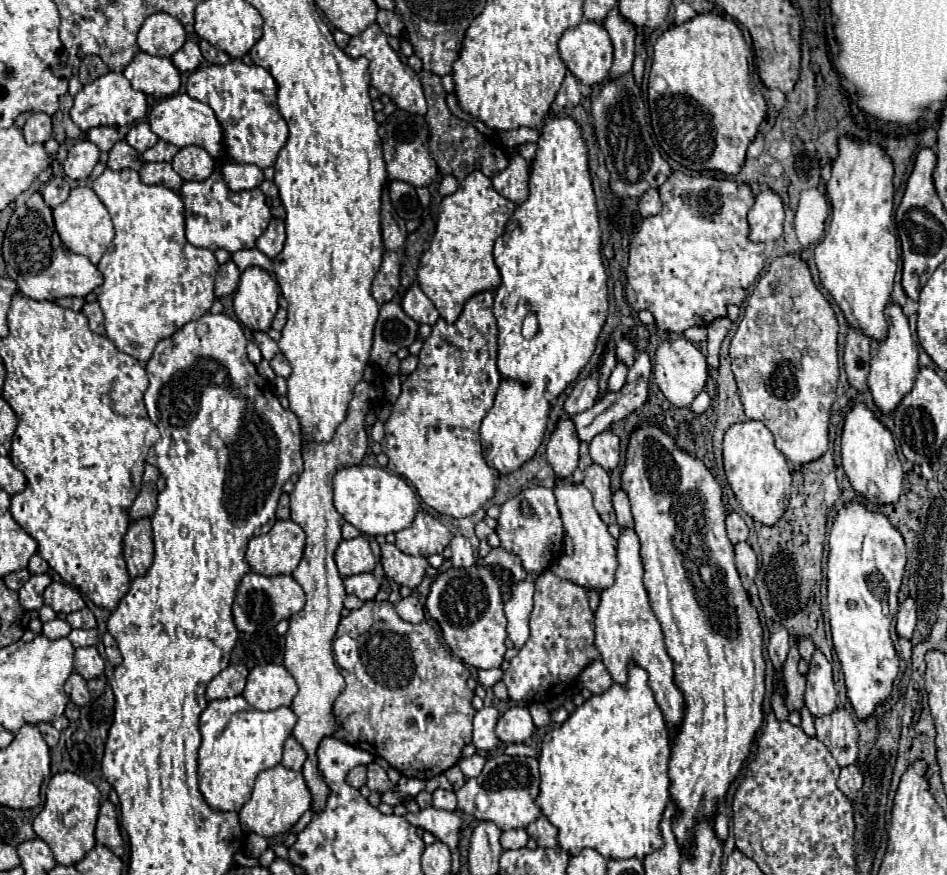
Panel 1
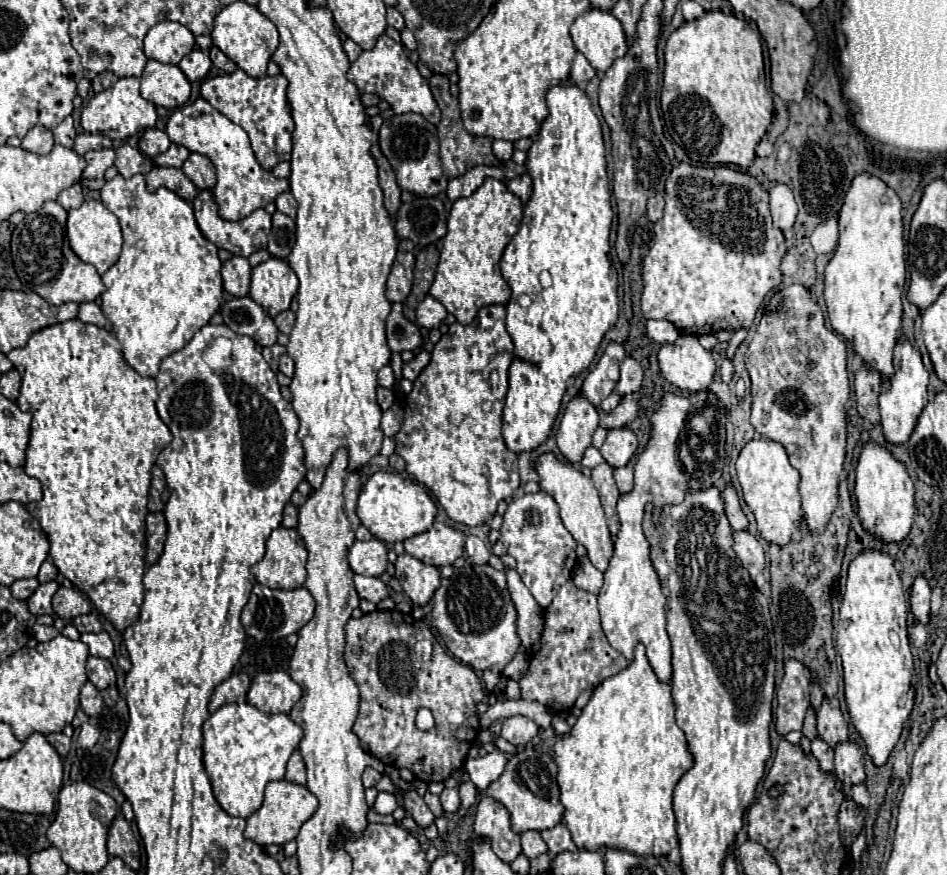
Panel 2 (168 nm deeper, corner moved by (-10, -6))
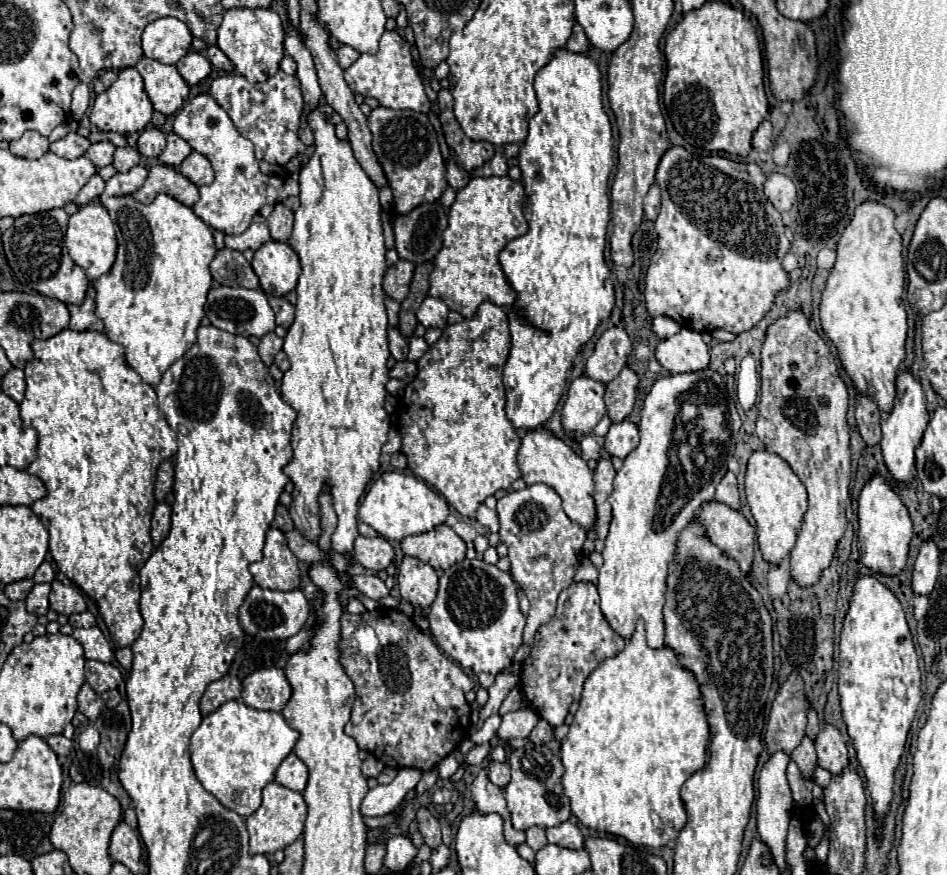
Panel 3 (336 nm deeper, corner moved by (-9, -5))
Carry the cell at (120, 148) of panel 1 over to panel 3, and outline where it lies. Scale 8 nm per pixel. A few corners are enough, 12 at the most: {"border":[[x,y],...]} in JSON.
{"border":[[131,146],[117,148],[113,166],[117,172],[129,172],[141,160]]}

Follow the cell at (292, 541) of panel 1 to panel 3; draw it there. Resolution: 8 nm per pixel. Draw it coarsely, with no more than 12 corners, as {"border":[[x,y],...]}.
{"border":[[269,528],[263,560],[249,566],[255,584],[295,590],[299,560],[281,530]]}

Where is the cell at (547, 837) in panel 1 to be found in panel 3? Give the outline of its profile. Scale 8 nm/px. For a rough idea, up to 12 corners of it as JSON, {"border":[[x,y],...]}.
{"border":[[575,822],[547,830],[551,844],[581,850],[583,834]]}

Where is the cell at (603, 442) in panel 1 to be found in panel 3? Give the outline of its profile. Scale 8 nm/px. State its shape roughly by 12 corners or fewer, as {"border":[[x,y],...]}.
{"border":[[629,420],[611,424],[605,450],[625,458],[639,444]]}

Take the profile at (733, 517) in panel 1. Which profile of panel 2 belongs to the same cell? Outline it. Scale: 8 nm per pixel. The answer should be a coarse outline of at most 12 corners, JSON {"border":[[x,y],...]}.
{"border":[[736,489],[722,491],[726,517],[734,531],[748,529],[748,519],[738,503]]}

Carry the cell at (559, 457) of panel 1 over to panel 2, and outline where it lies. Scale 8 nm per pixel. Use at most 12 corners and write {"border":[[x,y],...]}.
{"border":[[574,397],[556,443],[580,465],[598,427],[598,411]]}

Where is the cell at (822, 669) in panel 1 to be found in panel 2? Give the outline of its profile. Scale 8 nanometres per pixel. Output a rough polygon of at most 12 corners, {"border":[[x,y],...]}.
{"border":[[824,697],[816,713],[818,737],[830,747],[848,737],[840,707]]}

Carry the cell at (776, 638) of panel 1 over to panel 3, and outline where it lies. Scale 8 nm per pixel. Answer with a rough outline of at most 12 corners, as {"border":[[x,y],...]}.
{"border":[[793,672],[769,714],[769,754],[791,754],[805,736],[807,700]]}

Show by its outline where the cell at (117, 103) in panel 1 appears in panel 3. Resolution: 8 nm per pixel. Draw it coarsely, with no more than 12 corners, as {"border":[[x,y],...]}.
{"border":[[137,68],[93,102],[89,120],[103,132],[135,134],[153,104]]}

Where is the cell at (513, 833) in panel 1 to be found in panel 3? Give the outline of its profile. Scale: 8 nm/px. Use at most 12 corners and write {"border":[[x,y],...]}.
{"border":[[529,828],[527,844],[537,852],[547,844],[545,828]]}

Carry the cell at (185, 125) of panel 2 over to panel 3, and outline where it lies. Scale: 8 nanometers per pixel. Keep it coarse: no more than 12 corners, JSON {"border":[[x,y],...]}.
{"border":[[211,94],[189,100],[175,134],[207,156],[215,180],[193,212],[243,234],[265,204],[299,194],[291,176],[259,170]]}

